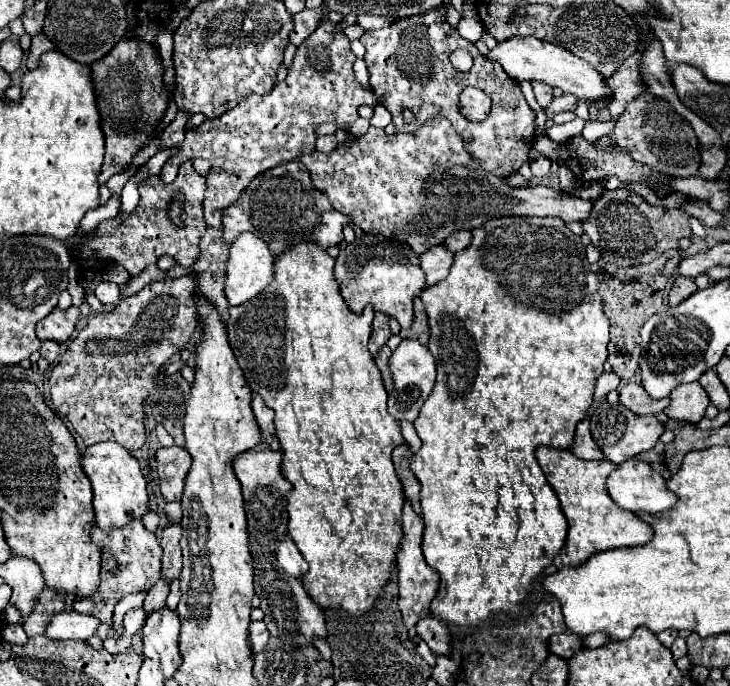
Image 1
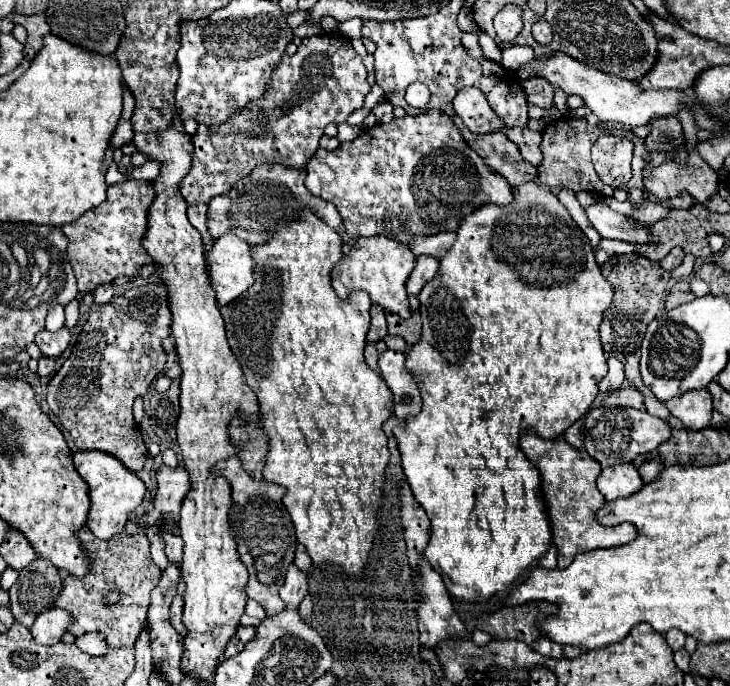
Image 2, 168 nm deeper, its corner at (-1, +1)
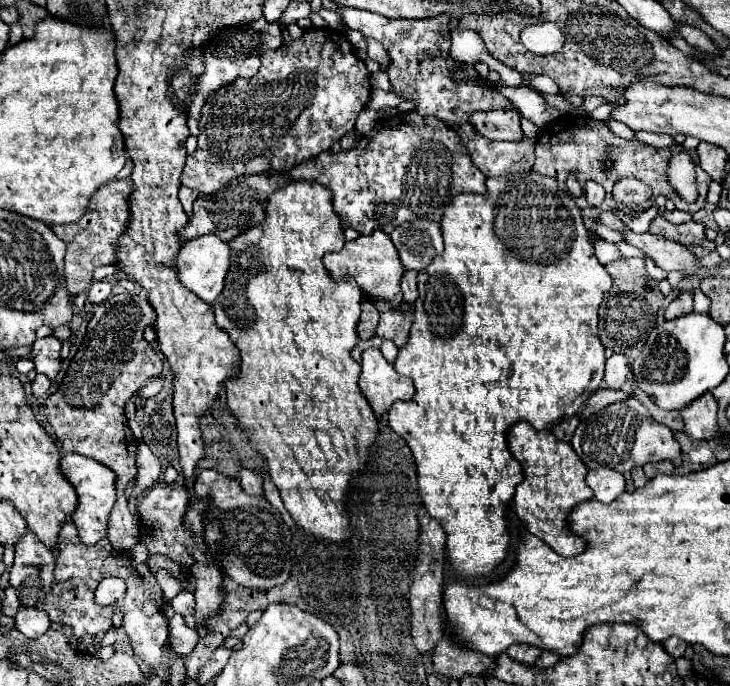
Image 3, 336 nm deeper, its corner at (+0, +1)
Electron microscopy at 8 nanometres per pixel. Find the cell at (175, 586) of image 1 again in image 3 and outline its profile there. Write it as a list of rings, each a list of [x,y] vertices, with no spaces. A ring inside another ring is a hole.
[[[174,614],[168,620],[168,640],[166,644],[182,658],[188,658],[198,644],[198,630],[192,630],[186,626],[184,618],[180,614]]]

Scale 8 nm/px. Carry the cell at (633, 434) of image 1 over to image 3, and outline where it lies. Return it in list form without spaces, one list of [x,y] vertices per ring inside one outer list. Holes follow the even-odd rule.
[[[630,396],[626,402],[606,406],[606,410],[600,410],[594,414],[594,418],[582,420],[570,444],[588,470],[606,466],[618,470],[620,474],[626,474],[634,466],[644,466],[648,462],[660,460],[678,462],[678,458],[682,458],[680,444],[676,442],[672,430],[658,424],[634,396]]]

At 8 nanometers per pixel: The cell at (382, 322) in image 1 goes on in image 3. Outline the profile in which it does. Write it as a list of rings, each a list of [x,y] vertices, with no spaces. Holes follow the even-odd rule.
[[[364,300],[362,302],[362,314],[360,314],[360,320],[358,320],[358,326],[356,326],[360,340],[368,340],[368,338],[374,336],[376,326],[378,326],[378,318],[380,318],[380,314],[374,308],[374,304]]]

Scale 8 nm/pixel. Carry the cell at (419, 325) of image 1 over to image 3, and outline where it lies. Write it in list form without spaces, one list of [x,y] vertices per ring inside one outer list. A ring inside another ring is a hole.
[[[380,300],[374,302],[376,310],[380,310],[380,324],[376,330],[376,336],[382,340],[392,340],[398,348],[402,348],[408,340],[410,330],[410,318],[412,318],[412,304],[404,304],[406,310],[396,310],[390,304],[380,304]]]

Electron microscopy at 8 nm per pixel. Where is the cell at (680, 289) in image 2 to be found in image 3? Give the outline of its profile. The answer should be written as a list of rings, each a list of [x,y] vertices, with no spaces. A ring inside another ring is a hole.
[[[680,292],[676,300],[670,302],[670,306],[664,312],[666,320],[674,320],[678,316],[686,316],[688,312],[692,312],[692,292]]]

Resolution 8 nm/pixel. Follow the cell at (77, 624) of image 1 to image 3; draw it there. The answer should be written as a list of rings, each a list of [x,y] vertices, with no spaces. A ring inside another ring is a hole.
[[[20,606],[14,616],[14,628],[18,632],[22,632],[26,638],[36,638],[36,636],[44,634],[48,630],[48,626],[50,626],[50,620],[38,608]]]

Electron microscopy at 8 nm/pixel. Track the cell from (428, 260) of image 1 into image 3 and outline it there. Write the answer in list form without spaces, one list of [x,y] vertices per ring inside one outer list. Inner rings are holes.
[[[408,270],[408,272],[404,272],[404,276],[402,276],[402,294],[404,294],[402,298],[404,298],[404,302],[414,302],[414,300],[418,298],[416,274],[418,274],[418,272]]]

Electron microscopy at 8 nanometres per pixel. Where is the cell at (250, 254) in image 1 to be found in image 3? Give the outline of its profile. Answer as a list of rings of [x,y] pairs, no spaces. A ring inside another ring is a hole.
[[[206,234],[202,238],[192,238],[182,242],[178,256],[176,256],[176,270],[178,270],[178,280],[184,288],[194,292],[198,298],[202,298],[206,304],[214,304],[216,296],[224,288],[224,278],[230,266],[228,260],[230,248],[226,242],[222,242],[216,234]]]

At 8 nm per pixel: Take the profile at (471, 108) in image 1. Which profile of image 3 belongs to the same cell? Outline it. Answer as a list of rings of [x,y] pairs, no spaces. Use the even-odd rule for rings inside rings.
[[[512,106],[496,108],[496,110],[482,110],[470,116],[476,130],[490,140],[512,140],[518,142],[524,134],[520,128],[520,116]]]

